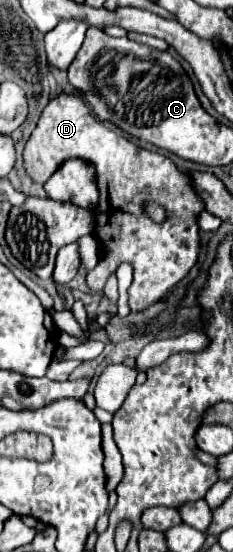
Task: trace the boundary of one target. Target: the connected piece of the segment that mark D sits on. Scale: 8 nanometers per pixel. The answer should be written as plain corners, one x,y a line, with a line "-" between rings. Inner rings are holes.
60,94
48,102
26,142
24,170
35,183
45,184
58,166
70,158
88,160
96,168
100,198
92,214
98,218
94,222
94,238
100,242
102,258
98,266
88,272
86,284
92,292
102,292
110,274
114,274
122,262
128,262
134,268
134,280
128,288
128,306
132,314
142,312
160,302
198,262
198,216
204,210
204,202
200,202
190,174
180,170
170,158
138,148
108,130
92,116
90,106
80,96
-
146,204
162,206
166,220
154,222
146,212

